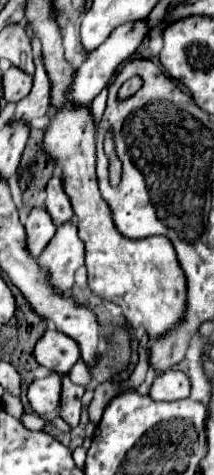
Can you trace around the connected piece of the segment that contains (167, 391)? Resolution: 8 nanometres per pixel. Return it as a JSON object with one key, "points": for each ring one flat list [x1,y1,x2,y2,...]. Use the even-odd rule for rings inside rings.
{"points":[[165,370,155,376,149,396,153,400,169,400,171,402,171,400,187,398,189,390,191,390,191,382,181,370]]}

